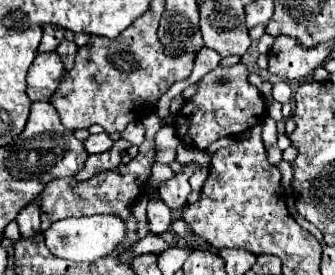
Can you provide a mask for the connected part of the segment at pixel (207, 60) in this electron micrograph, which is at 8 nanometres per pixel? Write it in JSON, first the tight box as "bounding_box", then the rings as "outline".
{"bounding_box":[180,48,220,88],"outline":[[[202,48],[202,50],[196,54],[192,74],[190,74],[186,80],[182,80],[182,82],[180,82],[180,86],[182,86],[182,88],[188,88],[188,86],[192,86],[192,84],[200,82],[200,80],[202,80],[202,76],[204,76],[206,72],[212,72],[212,70],[218,66],[218,62],[220,62],[220,54],[218,54],[216,50]]]}

